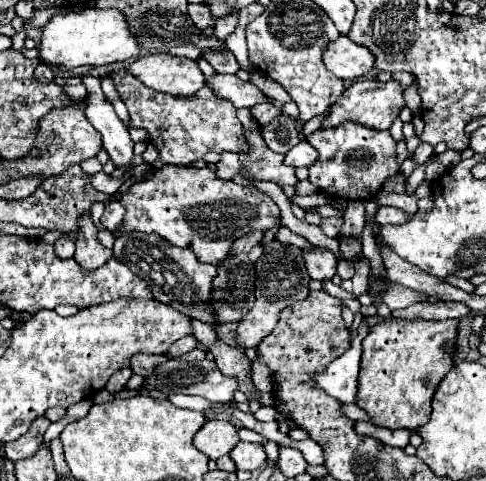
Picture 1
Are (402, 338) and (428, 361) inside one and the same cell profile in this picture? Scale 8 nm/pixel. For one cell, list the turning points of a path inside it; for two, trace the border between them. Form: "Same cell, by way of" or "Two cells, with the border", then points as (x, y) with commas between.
Same cell, by way of (421, 349)

